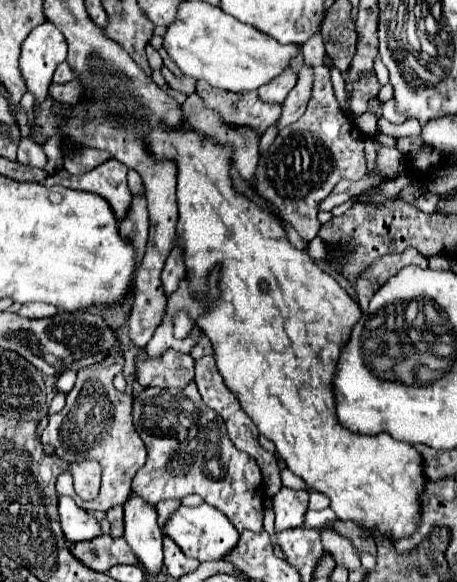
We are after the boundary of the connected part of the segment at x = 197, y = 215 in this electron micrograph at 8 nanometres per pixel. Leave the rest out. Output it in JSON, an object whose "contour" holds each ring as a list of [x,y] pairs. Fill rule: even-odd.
{"contour":[[[156,126],[152,128],[148,134],[146,134],[146,142],[150,144],[150,150],[154,150],[154,154],[158,158],[172,158],[178,162],[178,208],[180,208],[180,218],[178,218],[178,226],[176,226],[176,232],[178,232],[178,244],[184,248],[184,262],[186,262],[186,270],[188,274],[192,274],[192,280],[196,282],[196,286],[200,286],[200,290],[204,290],[204,276],[208,276],[208,272],[220,264],[220,298],[216,300],[216,306],[212,306],[212,310],[208,314],[204,314],[204,318],[198,320],[200,328],[204,330],[204,334],[210,338],[210,342],[216,346],[216,366],[220,370],[220,374],[224,376],[224,382],[226,386],[236,394],[236,398],[240,400],[244,412],[252,418],[252,422],[258,426],[260,434],[264,434],[268,440],[272,440],[276,444],[276,450],[278,450],[278,456],[286,462],[286,466],[306,482],[308,490],[314,490],[314,492],[320,492],[324,496],[330,498],[330,508],[336,512],[336,516],[342,520],[342,522],[354,522],[362,528],[362,532],[370,538],[376,538],[376,534],[382,534],[384,538],[388,540],[400,540],[400,538],[408,538],[412,536],[418,526],[420,526],[420,510],[422,510],[422,502],[420,502],[420,496],[424,494],[426,490],[426,474],[424,474],[424,462],[422,462],[422,456],[414,450],[414,446],[406,444],[406,442],[396,442],[392,436],[387,432],[380,432],[376,435],[358,434],[358,432],[352,432],[348,428],[344,428],[340,422],[338,422],[338,416],[336,416],[336,398],[334,398],[334,386],[332,386],[332,380],[336,376],[336,366],[338,366],[338,360],[340,360],[340,352],[342,352],[342,346],[348,342],[350,334],[352,334],[352,328],[354,324],[362,318],[362,310],[360,306],[346,294],[346,290],[326,272],[322,272],[308,256],[308,252],[302,252],[302,250],[296,250],[288,238],[286,238],[286,232],[284,232],[284,224],[282,220],[274,218],[270,212],[258,208],[252,200],[248,200],[246,196],[238,194],[232,186],[232,180],[230,180],[230,158],[232,158],[232,150],[230,148],[222,148],[218,144],[212,144],[208,140],[202,140],[198,134],[194,134],[192,130],[188,132],[180,132],[180,130],[170,130],[170,128],[164,128],[164,126]],[[260,280],[266,280],[268,282],[268,294],[262,294],[260,290]]]}

